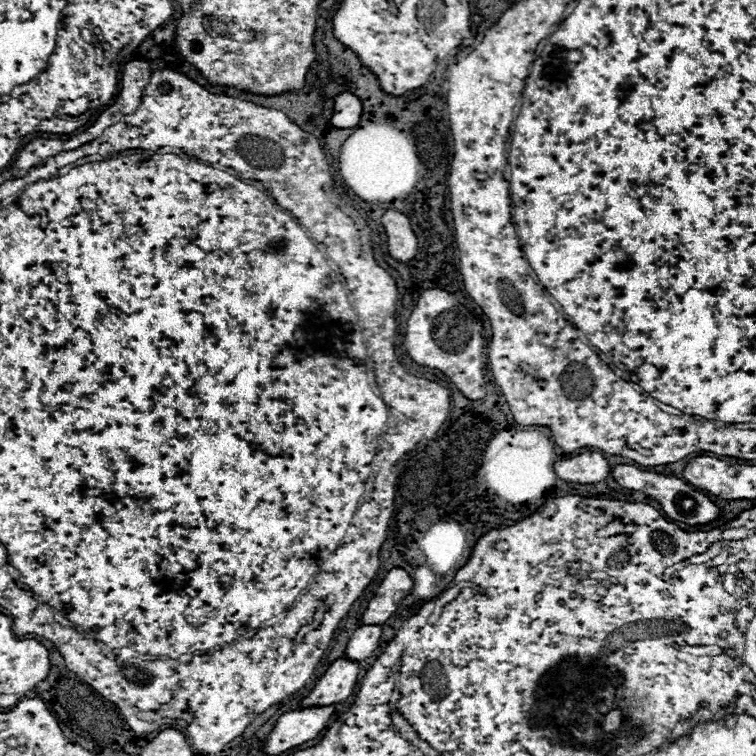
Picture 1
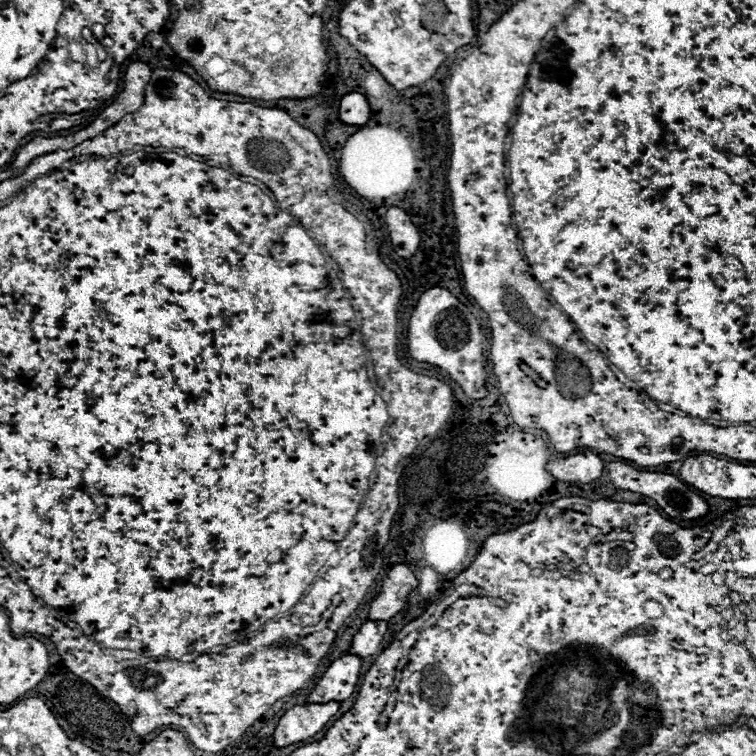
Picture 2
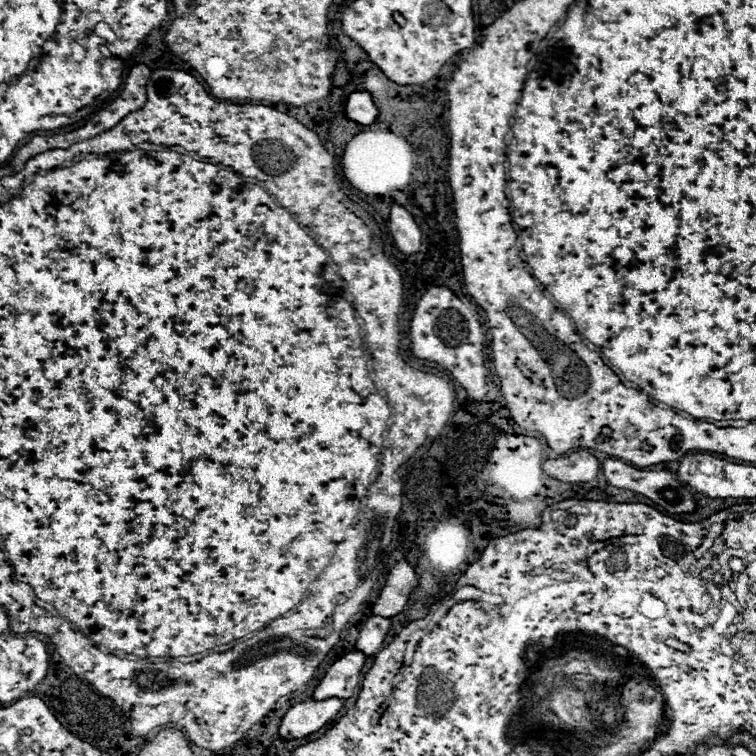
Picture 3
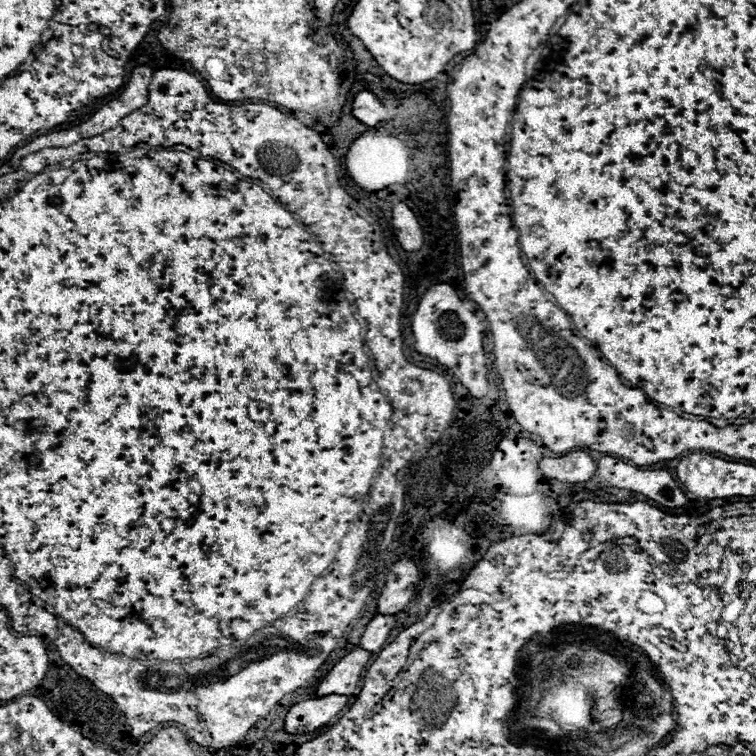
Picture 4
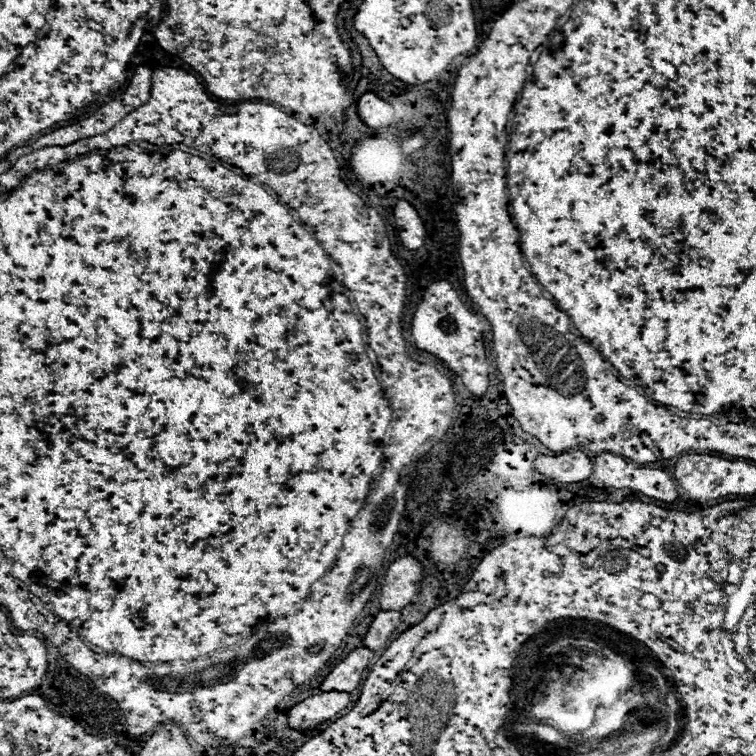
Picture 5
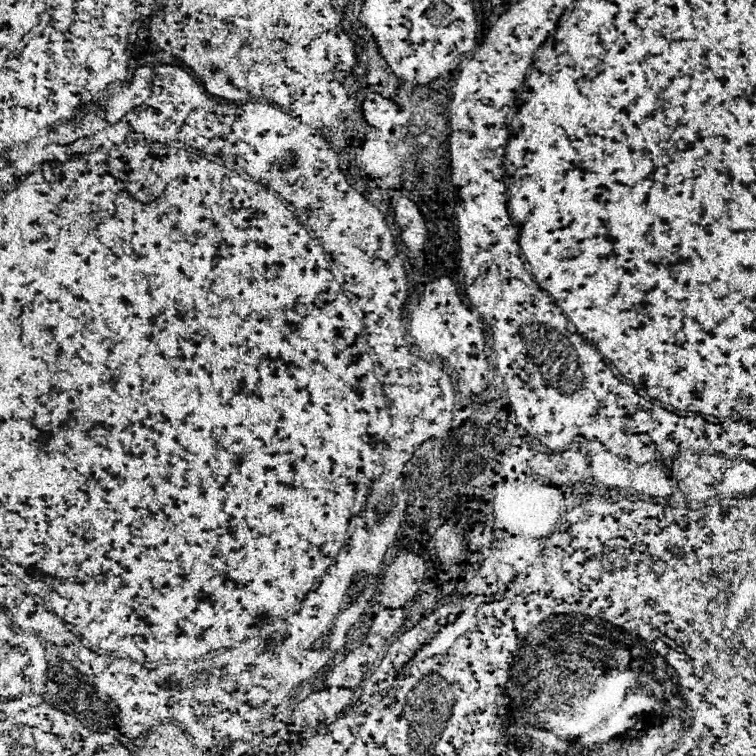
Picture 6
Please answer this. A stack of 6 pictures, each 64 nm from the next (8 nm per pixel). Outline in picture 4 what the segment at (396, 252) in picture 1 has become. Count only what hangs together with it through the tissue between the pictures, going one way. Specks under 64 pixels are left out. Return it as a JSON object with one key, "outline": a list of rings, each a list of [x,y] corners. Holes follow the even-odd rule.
{"outline":[[[400,202],[392,208],[392,226],[394,226],[394,234],[400,242],[400,246],[406,252],[414,252],[414,250],[422,248],[422,244],[424,244],[422,226],[420,226],[416,214],[404,202]]]}

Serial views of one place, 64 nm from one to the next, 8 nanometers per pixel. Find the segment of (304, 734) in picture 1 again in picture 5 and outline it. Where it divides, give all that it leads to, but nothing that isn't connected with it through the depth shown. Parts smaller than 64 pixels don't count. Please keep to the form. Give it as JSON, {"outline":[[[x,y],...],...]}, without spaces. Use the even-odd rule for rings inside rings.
{"outline":[[[320,692],[316,696],[310,696],[290,710],[288,714],[290,728],[294,730],[314,728],[322,722],[332,720],[348,704],[350,704],[348,692]]]}

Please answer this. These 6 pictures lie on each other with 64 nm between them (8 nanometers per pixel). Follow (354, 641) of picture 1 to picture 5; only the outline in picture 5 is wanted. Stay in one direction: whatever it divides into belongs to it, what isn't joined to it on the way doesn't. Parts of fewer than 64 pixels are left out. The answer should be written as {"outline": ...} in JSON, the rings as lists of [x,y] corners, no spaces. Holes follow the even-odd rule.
{"outline":[[[380,610],[376,614],[376,618],[370,624],[368,634],[364,636],[364,646],[372,652],[382,652],[380,648],[386,644],[386,640],[390,638],[390,634],[396,630],[396,626],[400,624],[400,612],[398,610]]]}

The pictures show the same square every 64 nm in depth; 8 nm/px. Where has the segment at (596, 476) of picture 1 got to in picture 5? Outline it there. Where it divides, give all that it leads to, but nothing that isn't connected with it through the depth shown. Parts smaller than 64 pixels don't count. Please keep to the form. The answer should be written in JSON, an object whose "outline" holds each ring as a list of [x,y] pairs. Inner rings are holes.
{"outline":[[[570,450],[560,456],[540,454],[534,460],[534,470],[562,484],[582,482],[592,474],[592,462],[582,451]]]}

